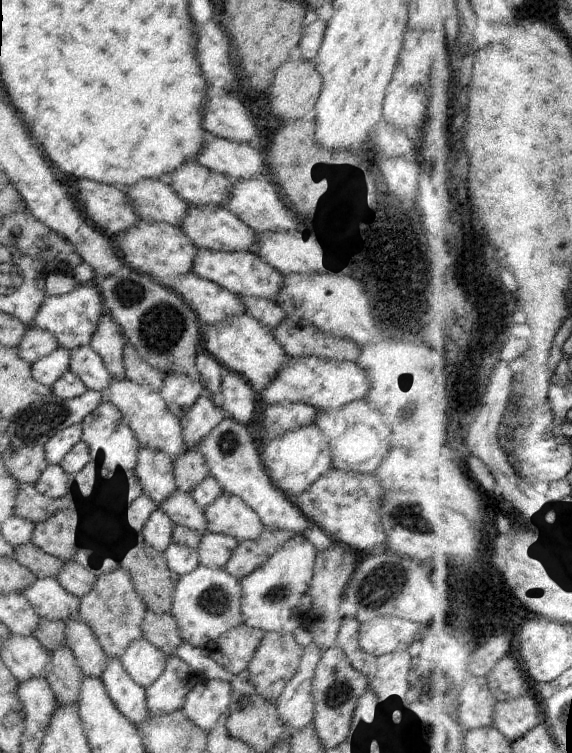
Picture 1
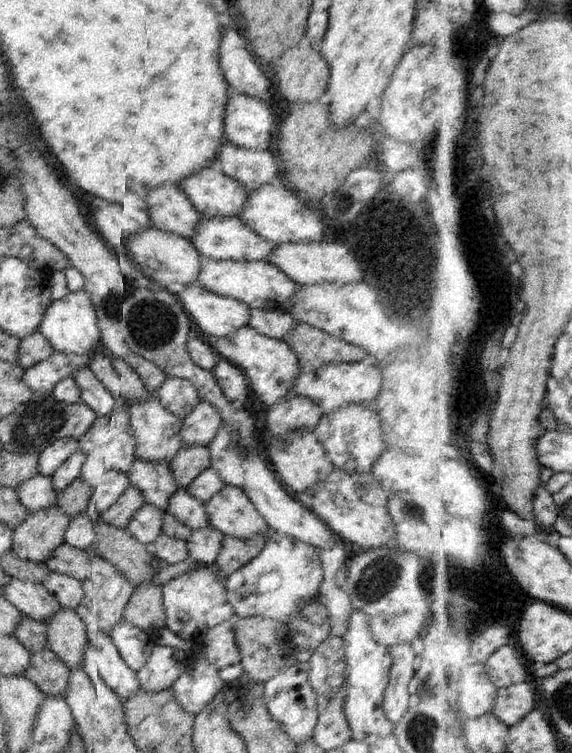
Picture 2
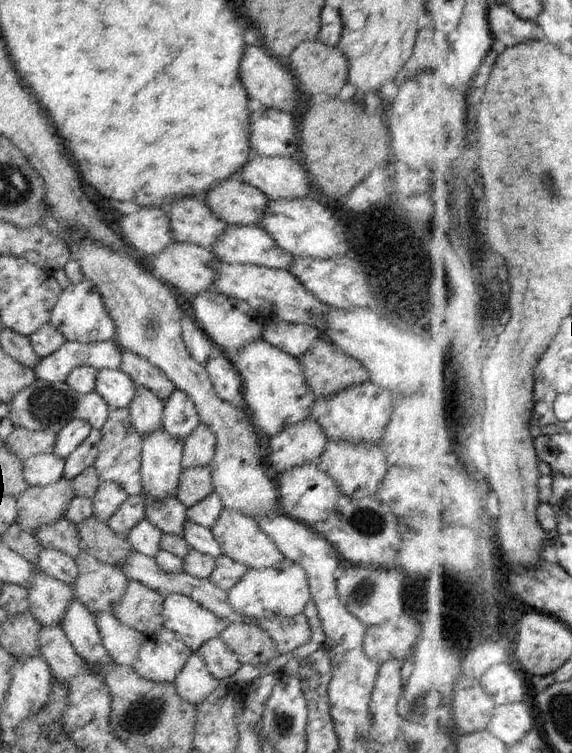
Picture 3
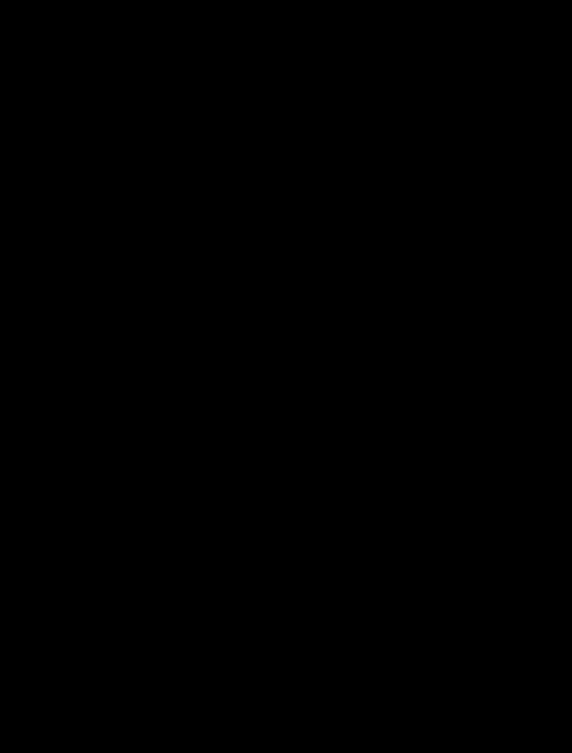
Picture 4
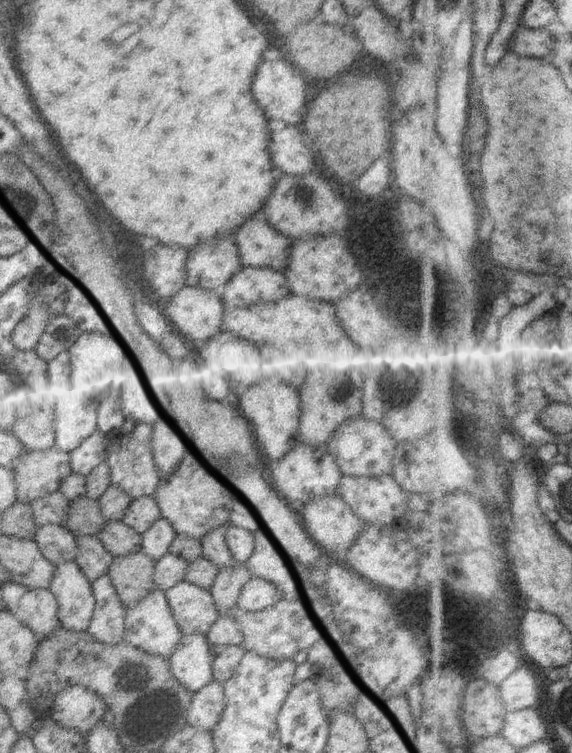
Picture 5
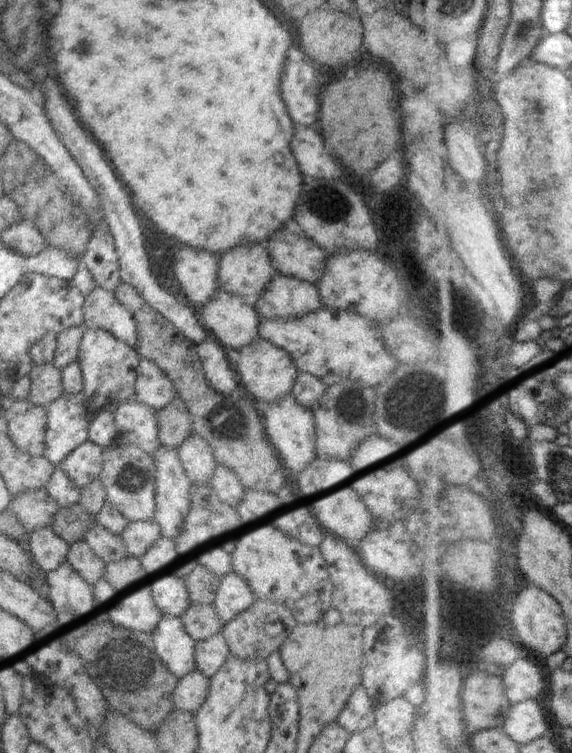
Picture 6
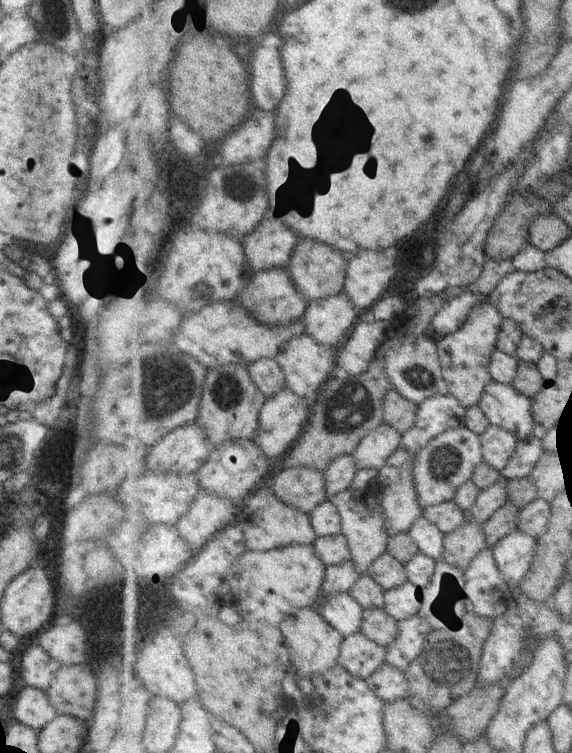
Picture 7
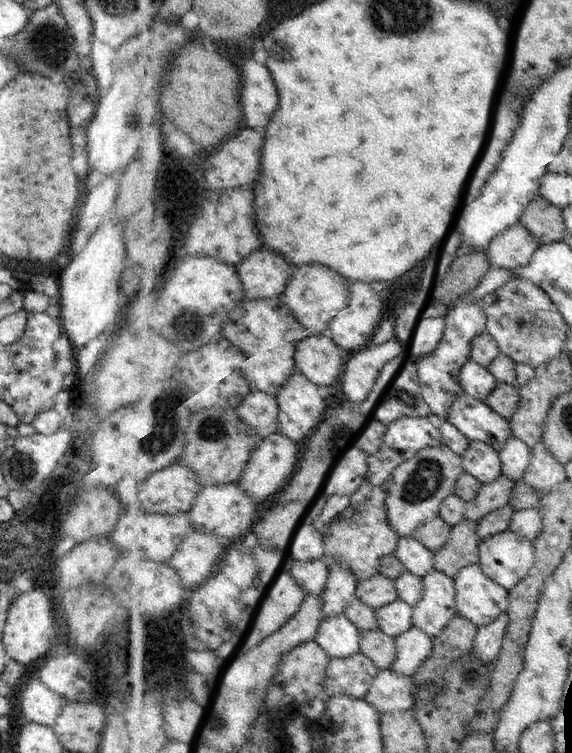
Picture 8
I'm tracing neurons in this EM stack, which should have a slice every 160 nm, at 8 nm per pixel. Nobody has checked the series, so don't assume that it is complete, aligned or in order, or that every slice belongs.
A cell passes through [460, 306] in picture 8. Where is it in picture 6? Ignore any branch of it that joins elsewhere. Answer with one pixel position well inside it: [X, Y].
[109, 367]

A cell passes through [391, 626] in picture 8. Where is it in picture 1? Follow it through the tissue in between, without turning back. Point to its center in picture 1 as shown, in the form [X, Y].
[207, 603]

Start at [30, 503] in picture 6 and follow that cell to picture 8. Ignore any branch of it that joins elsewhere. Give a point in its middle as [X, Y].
[544, 474]

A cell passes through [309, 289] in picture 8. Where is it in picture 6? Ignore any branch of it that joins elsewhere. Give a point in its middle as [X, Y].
[243, 272]

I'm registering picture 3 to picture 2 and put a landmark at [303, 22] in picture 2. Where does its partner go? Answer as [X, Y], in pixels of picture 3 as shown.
[309, 27]

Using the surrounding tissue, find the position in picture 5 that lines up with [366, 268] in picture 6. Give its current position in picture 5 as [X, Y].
[348, 263]

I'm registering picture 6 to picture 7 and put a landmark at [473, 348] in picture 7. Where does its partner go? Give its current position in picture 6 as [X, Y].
[107, 362]

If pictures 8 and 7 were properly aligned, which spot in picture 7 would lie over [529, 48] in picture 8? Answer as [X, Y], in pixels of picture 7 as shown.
[550, 50]

